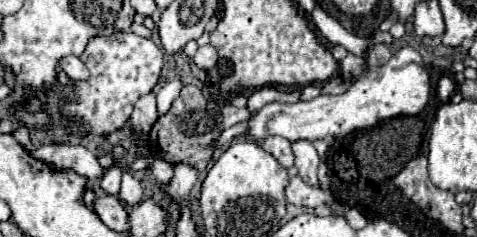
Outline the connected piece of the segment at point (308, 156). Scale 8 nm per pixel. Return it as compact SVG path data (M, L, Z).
M296 141L292 143L294 149L294 157L296 157L296 167L298 167L298 175L304 179L304 183L318 187L318 163L320 157L316 153L316 149L312 147L310 141Z

